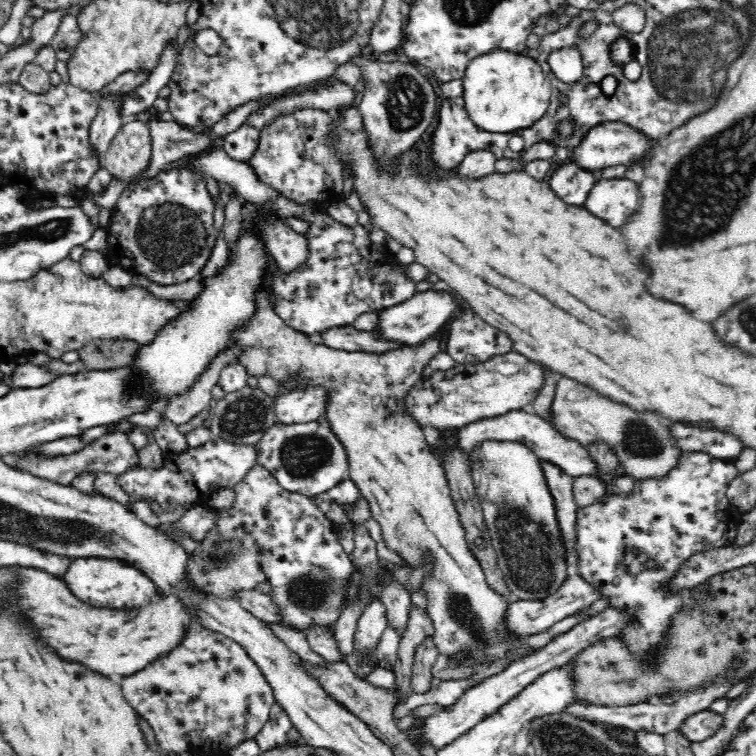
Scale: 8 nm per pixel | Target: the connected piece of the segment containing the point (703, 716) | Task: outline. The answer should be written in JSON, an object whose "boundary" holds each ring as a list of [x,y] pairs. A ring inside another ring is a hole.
{"boundary":[[[712,710],[692,714],[690,718],[686,718],[679,731],[691,743],[702,743],[714,737],[722,728],[724,723],[724,715],[716,714]]]}

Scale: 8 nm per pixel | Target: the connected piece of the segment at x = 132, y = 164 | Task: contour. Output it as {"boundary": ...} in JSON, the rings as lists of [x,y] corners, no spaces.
{"boundary":[[[145,120],[121,124],[108,150],[100,160],[112,177],[133,179],[151,157],[151,134]]]}

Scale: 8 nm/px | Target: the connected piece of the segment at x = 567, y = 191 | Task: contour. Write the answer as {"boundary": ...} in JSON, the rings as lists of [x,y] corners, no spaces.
{"boundary":[[[576,164],[560,167],[554,172],[550,186],[552,190],[568,204],[572,206],[584,206],[584,202],[588,200],[590,190],[594,188],[596,178],[592,172],[586,172],[582,168],[578,168]]]}

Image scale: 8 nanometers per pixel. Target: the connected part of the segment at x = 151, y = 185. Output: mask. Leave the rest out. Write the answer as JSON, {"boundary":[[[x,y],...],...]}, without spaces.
{"boundary":[[[184,163],[131,185],[113,206],[106,226],[109,257],[130,273],[146,276],[160,286],[197,278],[210,262],[216,244],[216,205],[200,172]]]}

